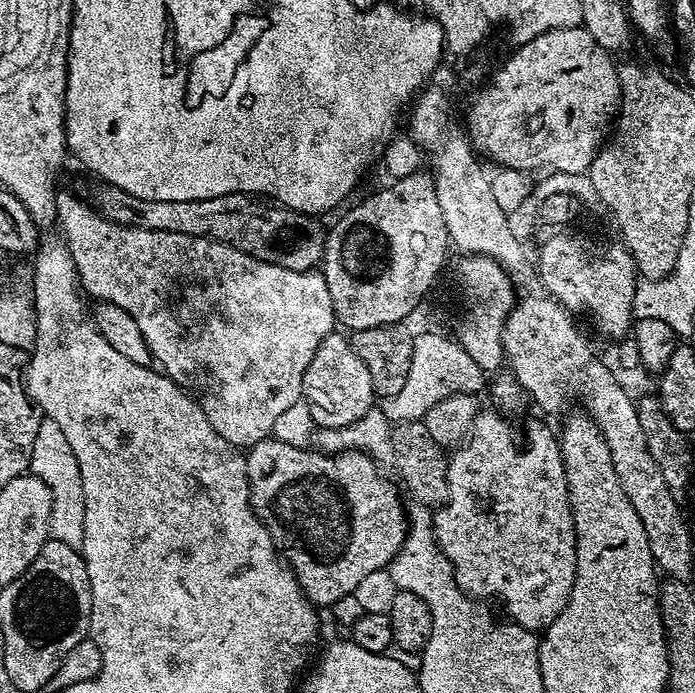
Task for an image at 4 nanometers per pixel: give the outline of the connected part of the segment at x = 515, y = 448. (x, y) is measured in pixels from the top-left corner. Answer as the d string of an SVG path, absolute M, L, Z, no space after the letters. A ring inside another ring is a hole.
M499 411L496 412L478 413L476 421L472 424L472 433L469 434L468 441L453 456L451 453L450 459L447 461L448 500L435 509L436 517L430 521L430 527L436 537L437 548L452 563L452 574L456 578L456 585L465 594L472 598L497 596L504 603L505 610L512 615L509 616L511 623L520 624L522 627L540 634L550 626L550 622L554 622L554 618L558 618L558 614L562 614L562 610L570 598L570 590L574 590L574 578L576 577L576 531L574 530L572 507L568 501L564 459L560 453L560 442L555 431L551 432L544 424L532 424L528 428L528 441L525 442L524 448L520 448L511 426L499 416L499 414L501 415Z

